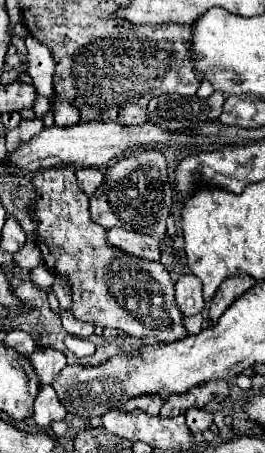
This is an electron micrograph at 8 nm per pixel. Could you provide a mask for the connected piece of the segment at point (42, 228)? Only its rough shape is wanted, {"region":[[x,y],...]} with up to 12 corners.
{"region":[[72,168],[38,170],[36,246],[74,318],[188,332],[164,264],[106,244]]}

